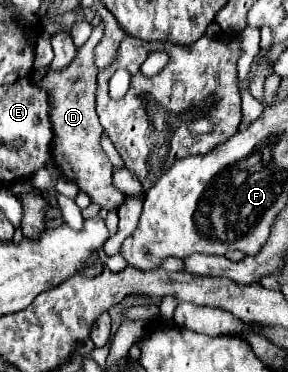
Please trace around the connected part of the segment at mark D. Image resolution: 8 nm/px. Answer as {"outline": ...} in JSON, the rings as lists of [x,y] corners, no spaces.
{"outline":[[[97,25],[93,29],[93,35],[89,41],[77,51],[75,59],[63,69],[53,71],[47,69],[43,79],[35,81],[37,87],[43,87],[47,95],[53,99],[51,109],[51,125],[53,125],[53,143],[51,143],[51,157],[61,173],[63,179],[69,179],[77,183],[81,191],[85,191],[93,203],[97,203],[101,209],[117,209],[125,195],[117,191],[111,183],[111,171],[113,165],[109,163],[109,157],[101,149],[101,133],[103,127],[99,123],[97,111],[95,111],[95,91],[97,91],[97,65],[95,65],[95,47],[103,39],[105,25]]]}

